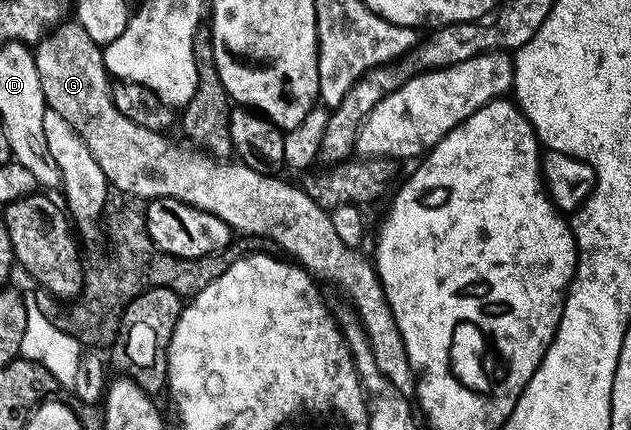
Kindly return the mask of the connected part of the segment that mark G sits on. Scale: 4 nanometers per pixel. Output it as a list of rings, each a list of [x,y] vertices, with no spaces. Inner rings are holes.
[[[76,22],[58,24],[49,35],[41,39],[40,44],[36,45],[33,57],[39,70],[39,86],[43,86],[43,98],[48,111],[59,114],[59,118],[67,118],[75,134],[83,138],[87,150],[91,150],[95,162],[99,162],[99,170],[103,170],[110,185],[132,196],[140,196],[146,202],[159,198],[175,198],[199,210],[207,210],[223,218],[223,222],[227,222],[234,233],[246,232],[245,236],[249,238],[262,236],[266,241],[274,240],[286,252],[282,252],[286,257],[292,258],[318,281],[326,280],[329,284],[338,284],[342,294],[357,307],[356,319],[365,329],[371,354],[375,356],[375,366],[379,366],[379,370],[385,375],[387,382],[395,386],[395,390],[399,390],[408,398],[414,395],[415,381],[407,350],[403,346],[399,326],[391,314],[391,306],[377,276],[377,269],[366,253],[364,256],[364,251],[343,246],[343,241],[339,239],[335,225],[329,217],[330,209],[319,206],[319,202],[315,202],[305,193],[304,187],[297,185],[296,188],[295,185],[280,180],[282,178],[280,175],[264,176],[240,162],[218,162],[200,151],[184,152],[175,141],[168,140],[170,138],[168,135],[147,130],[131,122],[131,118],[119,114],[113,101],[111,77],[109,71],[105,69],[102,45],[94,42],[91,34],[87,34],[87,30],[83,30],[81,24]]]

